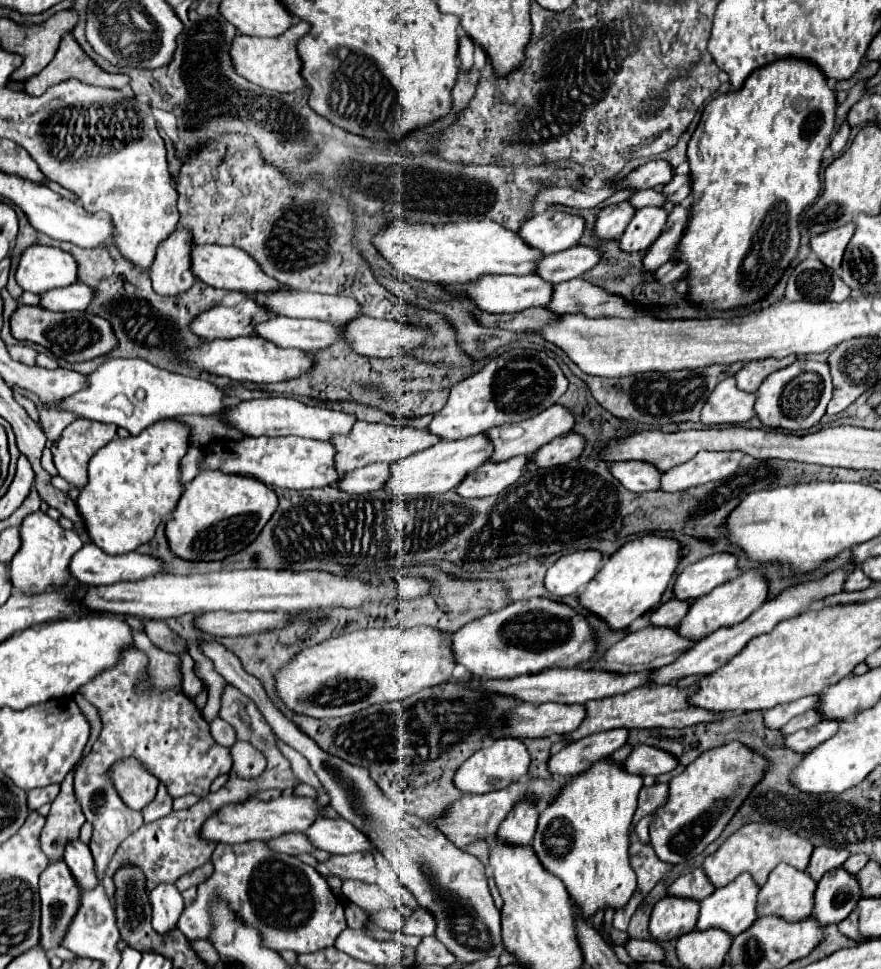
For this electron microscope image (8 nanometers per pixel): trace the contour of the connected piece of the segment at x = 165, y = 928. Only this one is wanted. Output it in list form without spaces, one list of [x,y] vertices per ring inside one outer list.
[[[158,885],[150,893],[152,903],[152,927],[156,933],[166,935],[168,931],[176,929],[176,923],[184,911],[184,899],[174,885]]]

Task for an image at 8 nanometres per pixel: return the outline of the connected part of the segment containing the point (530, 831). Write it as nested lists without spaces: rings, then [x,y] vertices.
[[[518,801],[506,821],[500,823],[498,841],[506,845],[530,845],[538,823],[538,807],[530,801]]]

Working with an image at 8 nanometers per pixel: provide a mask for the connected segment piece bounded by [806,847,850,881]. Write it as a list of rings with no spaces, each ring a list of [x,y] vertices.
[[[816,847],[814,853],[812,853],[812,859],[810,859],[810,865],[808,865],[806,871],[812,875],[814,881],[820,881],[826,871],[840,867],[848,857],[850,857],[850,853],[848,853],[848,851],[842,851],[842,849]]]

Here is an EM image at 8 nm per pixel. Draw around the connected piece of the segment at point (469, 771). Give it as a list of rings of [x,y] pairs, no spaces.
[[[498,739],[498,741],[486,743],[480,751],[476,751],[470,759],[462,763],[462,767],[454,775],[454,785],[460,791],[484,795],[518,781],[522,775],[528,773],[528,765],[530,765],[530,755],[520,739]]]

